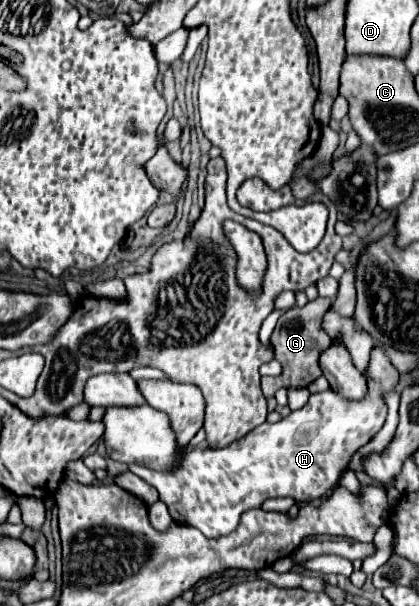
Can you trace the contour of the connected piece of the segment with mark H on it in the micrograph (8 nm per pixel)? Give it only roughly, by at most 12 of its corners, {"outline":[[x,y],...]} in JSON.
{"outline":[[399,372],[333,390],[171,472],[129,464],[173,520],[221,538],[267,498],[311,502],[387,416]]}

